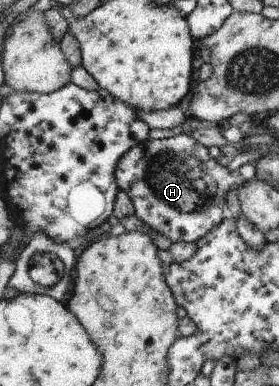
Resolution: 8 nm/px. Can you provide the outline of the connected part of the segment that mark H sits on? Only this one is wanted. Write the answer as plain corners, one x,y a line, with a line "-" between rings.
180,134
164,140
148,140
126,152
116,168
116,183
126,192
134,204
135,215
148,228
166,236
172,243
198,243
206,235
220,226
222,210
226,206
226,192
240,190
245,182
239,182
234,172
218,164
210,156
208,148
199,144
192,136

